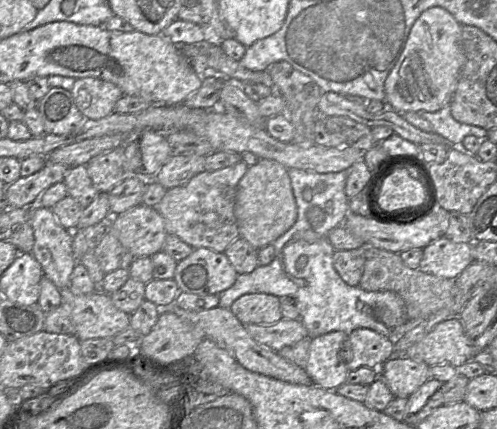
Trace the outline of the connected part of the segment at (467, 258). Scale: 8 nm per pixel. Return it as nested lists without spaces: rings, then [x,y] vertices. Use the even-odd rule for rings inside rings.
[[[441,236],[423,249],[419,270],[455,280],[473,262],[472,244]]]

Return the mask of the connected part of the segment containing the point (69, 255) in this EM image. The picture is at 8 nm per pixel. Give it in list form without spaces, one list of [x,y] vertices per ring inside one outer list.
[[[40,204],[30,208],[30,223],[34,232],[34,246],[31,253],[42,267],[44,276],[59,289],[69,287],[70,276],[78,262],[72,250],[73,231],[65,229],[52,210]]]

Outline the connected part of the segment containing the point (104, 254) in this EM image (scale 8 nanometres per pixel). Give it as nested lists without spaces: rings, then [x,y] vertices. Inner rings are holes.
[[[109,229],[94,249],[94,253],[105,273],[117,269],[129,269],[135,259]]]

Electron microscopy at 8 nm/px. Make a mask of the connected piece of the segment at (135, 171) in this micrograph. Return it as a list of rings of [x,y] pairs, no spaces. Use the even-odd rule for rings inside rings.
[[[139,137],[92,158],[86,164],[89,177],[99,192],[109,192],[125,179],[139,176],[142,155],[138,142]]]

